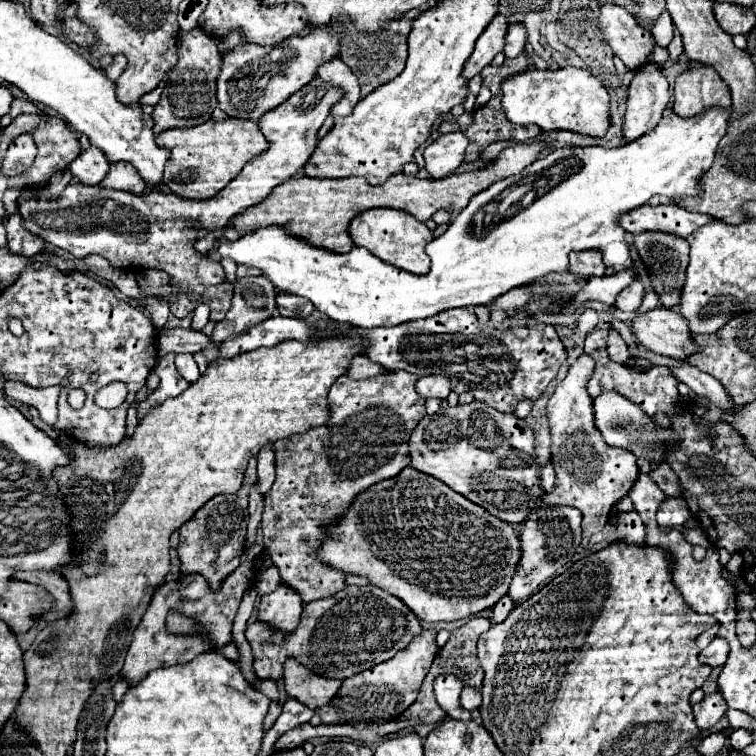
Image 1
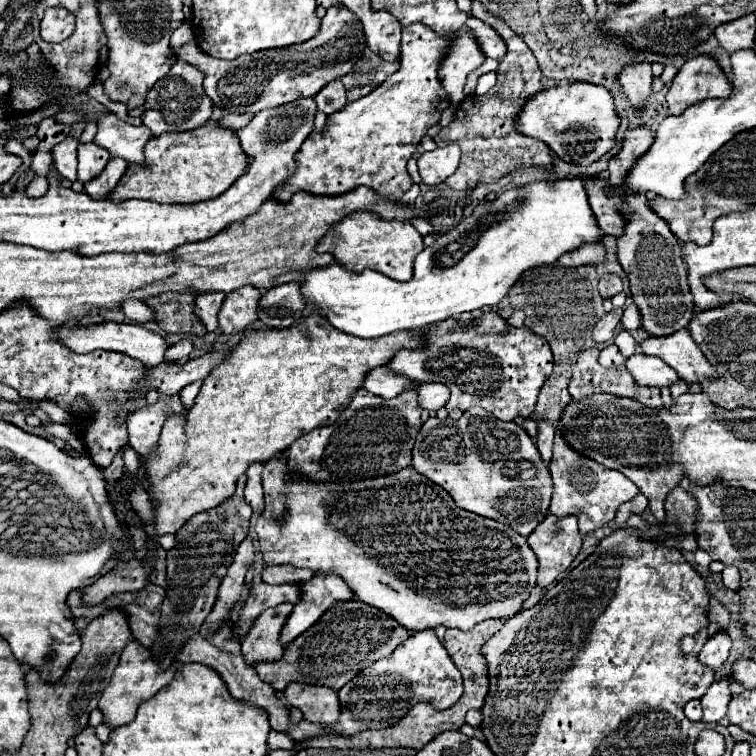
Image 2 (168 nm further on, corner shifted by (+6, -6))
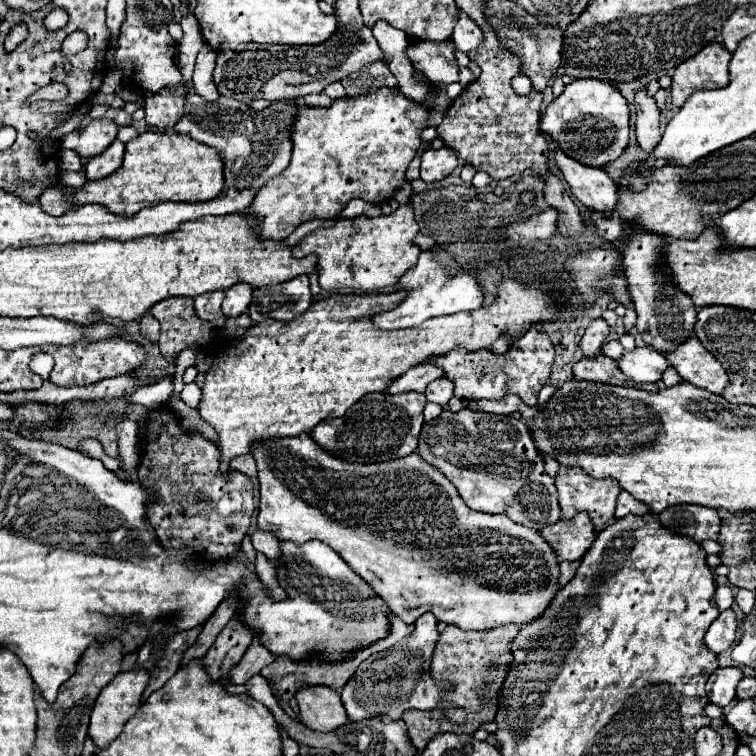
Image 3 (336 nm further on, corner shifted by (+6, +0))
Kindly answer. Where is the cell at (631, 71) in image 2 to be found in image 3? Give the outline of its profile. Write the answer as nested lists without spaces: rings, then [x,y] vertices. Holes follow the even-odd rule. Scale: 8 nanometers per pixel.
[[[646,89],[636,93],[636,139],[638,145],[646,151],[652,153],[652,149],[656,149],[656,145],[660,143],[660,111],[656,107],[654,97],[650,97],[646,93]]]

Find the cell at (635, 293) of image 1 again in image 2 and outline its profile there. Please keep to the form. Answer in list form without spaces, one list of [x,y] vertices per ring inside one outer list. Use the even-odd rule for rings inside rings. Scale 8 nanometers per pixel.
[[[622,307],[612,309],[610,313],[606,313],[606,315],[594,325],[594,341],[596,341],[598,345],[602,345],[602,343],[606,343],[606,341],[612,339],[614,329],[616,329],[616,325],[618,325],[620,319],[622,319],[622,313],[624,313]]]

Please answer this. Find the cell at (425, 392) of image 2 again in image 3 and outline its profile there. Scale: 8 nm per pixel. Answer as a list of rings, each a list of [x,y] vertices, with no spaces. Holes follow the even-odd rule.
[[[442,377],[442,379],[436,379],[436,381],[432,381],[430,385],[428,385],[428,389],[426,389],[426,399],[428,401],[432,401],[432,403],[438,403],[438,405],[448,405],[448,401],[450,401],[450,397],[454,395],[454,385],[452,385],[452,381],[450,379],[446,379],[446,377]]]

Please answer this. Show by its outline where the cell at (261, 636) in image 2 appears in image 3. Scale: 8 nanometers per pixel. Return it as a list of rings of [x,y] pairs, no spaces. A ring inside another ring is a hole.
[[[254,637],[254,641],[252,641],[252,645],[248,647],[244,659],[232,669],[232,673],[230,673],[228,679],[230,679],[230,683],[234,683],[234,685],[246,685],[246,681],[248,681],[252,675],[260,673],[262,667],[270,665],[274,659],[276,659],[276,657],[274,657],[264,645],[260,645],[260,641]]]

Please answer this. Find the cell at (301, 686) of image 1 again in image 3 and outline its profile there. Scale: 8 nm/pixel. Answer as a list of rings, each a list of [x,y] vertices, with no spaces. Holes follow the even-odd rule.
[[[322,685],[302,687],[296,693],[296,701],[300,705],[300,721],[312,731],[328,733],[348,723],[340,693],[334,689]]]

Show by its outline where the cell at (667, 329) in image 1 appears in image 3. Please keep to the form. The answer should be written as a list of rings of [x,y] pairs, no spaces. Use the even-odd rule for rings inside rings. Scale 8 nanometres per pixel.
[[[694,335],[674,353],[666,353],[666,359],[684,381],[700,389],[722,395],[730,385],[728,373],[722,363],[712,353],[708,353]]]

